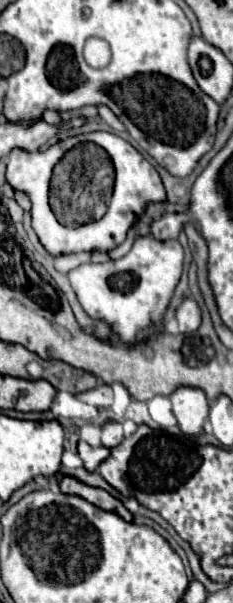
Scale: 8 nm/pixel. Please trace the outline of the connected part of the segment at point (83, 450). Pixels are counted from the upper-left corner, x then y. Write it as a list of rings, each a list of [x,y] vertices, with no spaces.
[[[79,440],[79,444],[77,444],[77,454],[79,454],[79,458],[83,460],[85,470],[87,470],[87,472],[95,472],[95,470],[99,468],[99,464],[109,456],[109,450],[103,448],[103,446],[91,448],[87,442]]]

